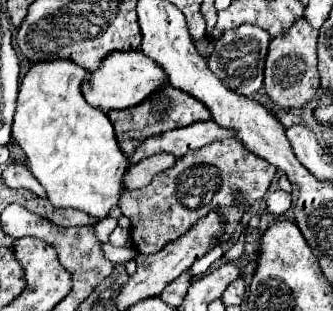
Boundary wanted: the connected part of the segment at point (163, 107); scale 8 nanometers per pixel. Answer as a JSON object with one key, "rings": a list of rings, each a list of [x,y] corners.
{"rings":[[[167,81],[159,91],[155,91],[151,95],[151,99],[145,99],[141,101],[139,105],[135,107],[129,107],[129,109],[113,109],[107,113],[113,127],[115,127],[115,133],[117,133],[117,141],[119,141],[119,147],[127,153],[127,155],[133,155],[135,149],[149,137],[153,135],[161,135],[165,131],[173,131],[173,129],[181,129],[181,127],[187,127],[187,125],[193,125],[197,121],[211,121],[213,115],[211,111],[207,111],[207,107],[203,103],[199,103],[199,99],[195,99],[193,95],[187,95],[185,91],[179,91],[175,87],[171,87],[171,83]]]}

